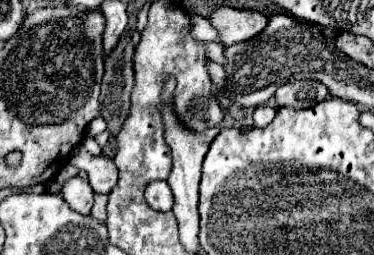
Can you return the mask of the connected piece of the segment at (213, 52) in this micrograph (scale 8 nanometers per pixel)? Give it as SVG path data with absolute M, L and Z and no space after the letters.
M205 42L205 44L207 44L207 56L209 56L213 62L217 62L219 66L225 66L225 64L227 64L227 58L223 56L221 44L217 44L217 42Z

